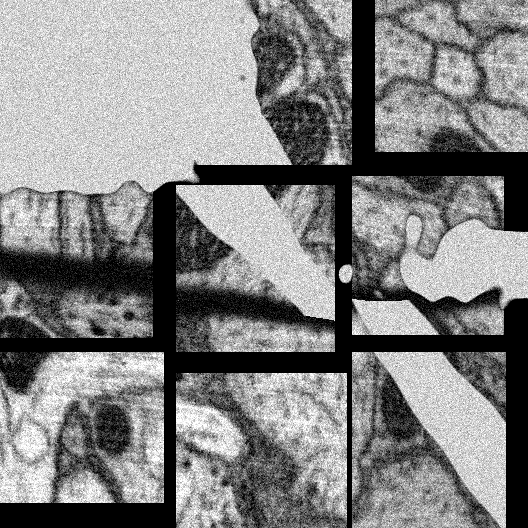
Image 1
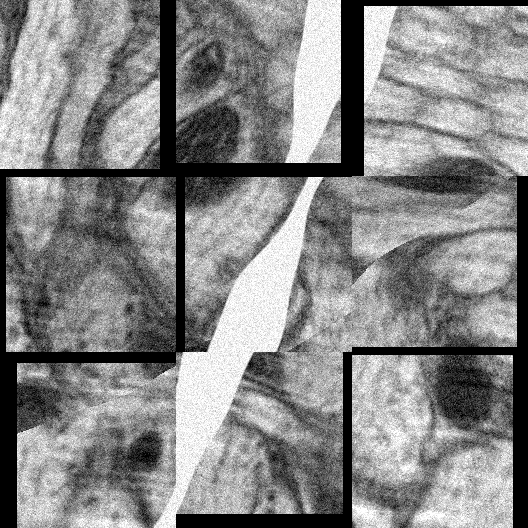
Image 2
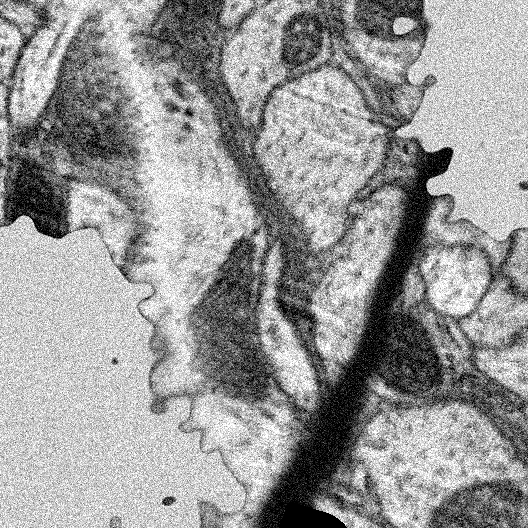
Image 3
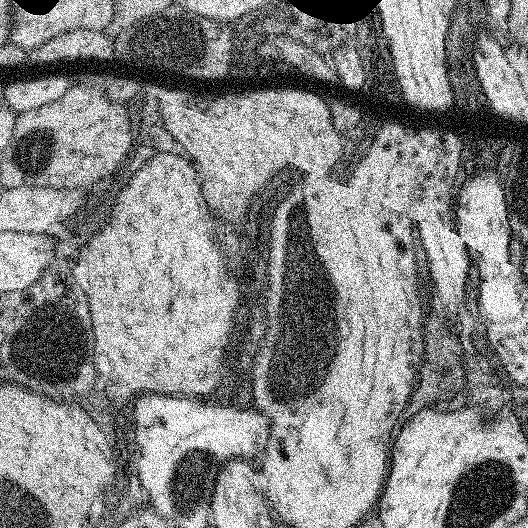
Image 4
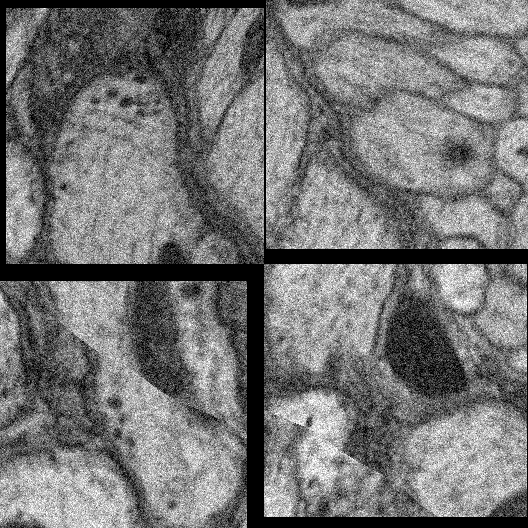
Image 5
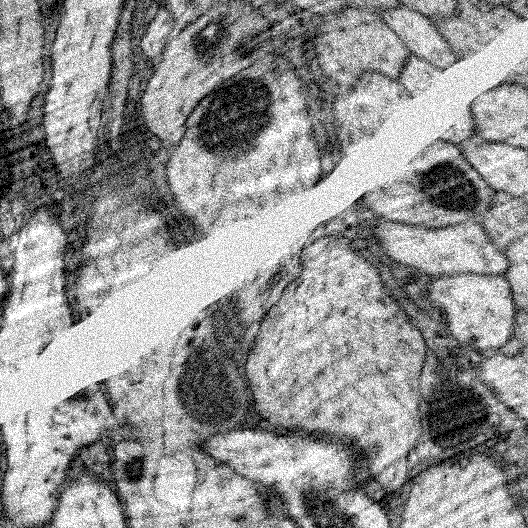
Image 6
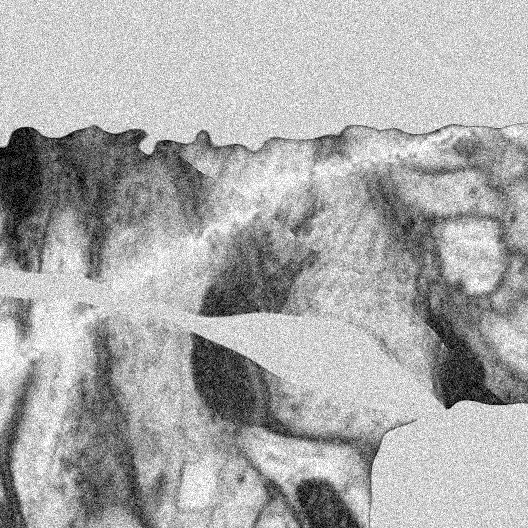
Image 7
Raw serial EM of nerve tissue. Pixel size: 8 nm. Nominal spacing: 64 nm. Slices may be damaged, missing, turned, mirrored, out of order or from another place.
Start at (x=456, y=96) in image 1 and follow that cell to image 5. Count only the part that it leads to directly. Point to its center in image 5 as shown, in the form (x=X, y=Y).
(x=493, y=103)

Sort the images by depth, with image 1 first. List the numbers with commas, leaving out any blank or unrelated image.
1, 2, 6, 7, 4, 3, 5

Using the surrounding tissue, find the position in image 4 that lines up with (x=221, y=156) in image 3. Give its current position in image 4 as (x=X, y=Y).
(x=371, y=146)

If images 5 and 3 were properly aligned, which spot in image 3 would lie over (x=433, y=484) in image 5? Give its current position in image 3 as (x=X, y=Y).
(x=391, y=463)

